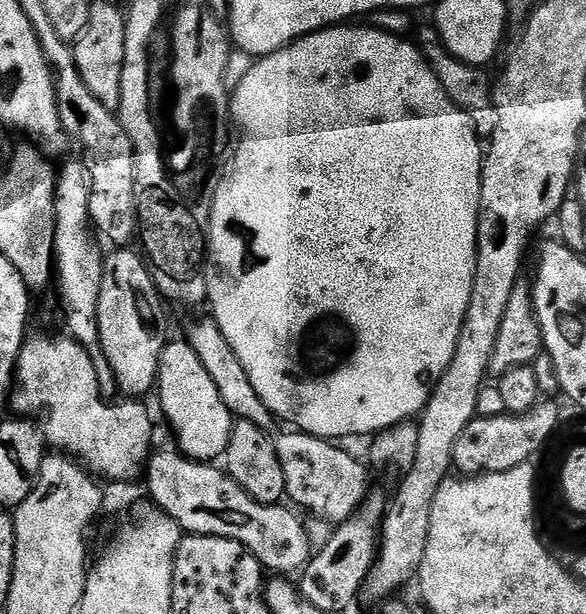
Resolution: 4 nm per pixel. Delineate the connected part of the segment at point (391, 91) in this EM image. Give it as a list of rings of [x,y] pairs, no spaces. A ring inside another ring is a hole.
[[[333,26],[321,28],[318,32],[312,32],[303,36],[301,40],[295,40],[282,50],[274,54],[257,59],[252,69],[242,78],[236,91],[230,96],[230,116],[240,127],[240,141],[235,141],[234,151],[230,156],[224,177],[220,180],[218,190],[214,194],[212,213],[208,223],[208,246],[206,249],[206,263],[204,277],[208,287],[207,303],[212,304],[211,319],[226,334],[226,342],[234,346],[234,354],[238,354],[238,362],[246,366],[246,374],[250,378],[250,386],[262,398],[262,402],[268,407],[273,417],[289,420],[293,429],[308,432],[312,436],[319,436],[321,440],[333,442],[343,441],[343,436],[365,436],[371,438],[377,432],[386,430],[403,420],[411,420],[419,417],[424,407],[428,405],[428,399],[436,388],[436,383],[446,374],[450,362],[454,358],[454,350],[458,346],[458,338],[462,330],[462,322],[466,318],[466,310],[470,306],[470,294],[472,283],[476,273],[476,231],[478,230],[478,218],[480,217],[480,174],[484,171],[485,153],[482,151],[481,137],[477,136],[472,118],[457,106],[452,97],[446,94],[446,90],[438,82],[438,78],[432,73],[432,66],[424,59],[424,53],[420,51],[411,39],[391,36],[377,28],[365,26],[365,28],[348,28],[352,26]]]

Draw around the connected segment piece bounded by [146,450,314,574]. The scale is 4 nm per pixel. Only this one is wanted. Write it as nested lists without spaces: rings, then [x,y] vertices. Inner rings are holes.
[[[176,450],[173,452],[153,451],[146,461],[148,492],[153,500],[151,503],[170,518],[174,518],[174,522],[178,522],[178,526],[185,533],[193,536],[234,538],[234,542],[242,542],[246,550],[250,550],[250,554],[254,554],[254,558],[258,558],[269,573],[292,574],[288,572],[293,572],[296,574],[304,569],[314,555],[314,544],[312,548],[312,540],[308,537],[303,522],[291,512],[293,509],[284,508],[283,503],[263,504],[250,498],[250,494],[246,494],[246,490],[242,490],[242,486],[238,486],[238,482],[234,482],[223,467],[216,467],[220,466],[212,462],[189,460],[187,456]]]

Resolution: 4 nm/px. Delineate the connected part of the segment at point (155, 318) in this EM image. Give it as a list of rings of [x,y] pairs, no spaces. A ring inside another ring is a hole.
[[[119,247],[113,249],[104,257],[104,273],[102,286],[98,294],[98,347],[106,354],[110,368],[114,370],[116,387],[128,398],[144,398],[148,391],[155,389],[160,375],[160,359],[164,348],[170,343],[168,336],[168,316],[164,313],[166,301],[160,295],[160,290],[152,278],[149,265],[143,255],[138,256],[131,248]]]

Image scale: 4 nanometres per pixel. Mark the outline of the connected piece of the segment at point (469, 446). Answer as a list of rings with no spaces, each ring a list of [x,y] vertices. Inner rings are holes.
[[[541,402],[528,412],[494,418],[481,416],[472,420],[470,426],[462,430],[462,438],[458,438],[454,446],[452,462],[455,471],[461,477],[467,478],[483,476],[486,472],[514,470],[514,466],[529,463],[533,459],[531,456],[551,438],[559,420],[560,412],[552,402]]]

